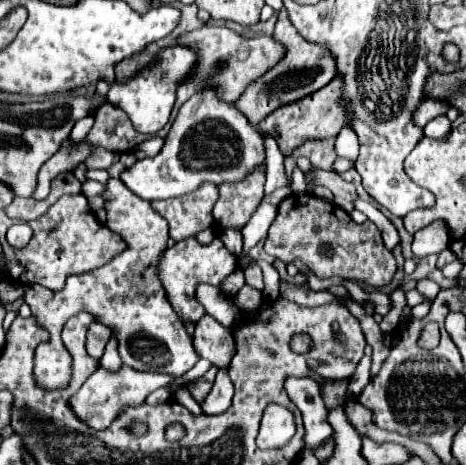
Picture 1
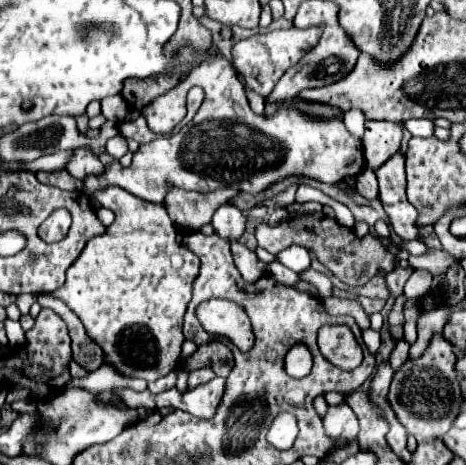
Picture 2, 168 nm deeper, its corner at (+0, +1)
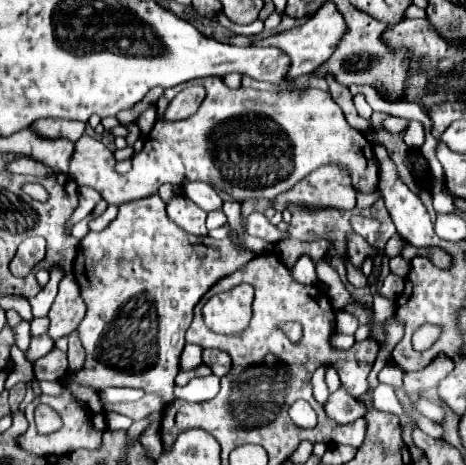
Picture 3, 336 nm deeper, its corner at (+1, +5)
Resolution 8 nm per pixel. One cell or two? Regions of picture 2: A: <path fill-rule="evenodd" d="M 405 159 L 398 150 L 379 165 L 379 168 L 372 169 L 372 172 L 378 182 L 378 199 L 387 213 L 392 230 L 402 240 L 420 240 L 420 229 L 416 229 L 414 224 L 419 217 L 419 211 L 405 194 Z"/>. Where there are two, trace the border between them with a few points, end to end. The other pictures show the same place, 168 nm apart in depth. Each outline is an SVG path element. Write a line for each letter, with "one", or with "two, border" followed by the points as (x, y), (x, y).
A: one

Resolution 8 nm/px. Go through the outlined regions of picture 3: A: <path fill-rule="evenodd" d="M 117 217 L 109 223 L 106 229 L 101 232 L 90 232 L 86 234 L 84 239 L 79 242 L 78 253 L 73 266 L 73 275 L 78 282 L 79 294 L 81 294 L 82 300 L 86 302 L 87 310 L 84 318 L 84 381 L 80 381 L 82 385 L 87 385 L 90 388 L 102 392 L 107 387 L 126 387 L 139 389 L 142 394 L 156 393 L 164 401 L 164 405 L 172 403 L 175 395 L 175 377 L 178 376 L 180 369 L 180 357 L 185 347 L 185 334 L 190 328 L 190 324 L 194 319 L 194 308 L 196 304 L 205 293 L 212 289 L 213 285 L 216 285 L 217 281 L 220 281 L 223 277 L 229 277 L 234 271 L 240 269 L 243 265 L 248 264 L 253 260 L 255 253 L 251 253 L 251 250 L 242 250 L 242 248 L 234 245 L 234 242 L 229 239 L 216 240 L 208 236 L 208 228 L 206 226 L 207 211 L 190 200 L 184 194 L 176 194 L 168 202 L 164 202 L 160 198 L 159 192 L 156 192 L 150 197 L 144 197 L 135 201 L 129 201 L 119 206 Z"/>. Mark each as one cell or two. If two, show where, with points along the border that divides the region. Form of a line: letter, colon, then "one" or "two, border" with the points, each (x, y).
A: two, border (167, 202), (166, 213), (179, 226), (192, 234), (207, 236)

